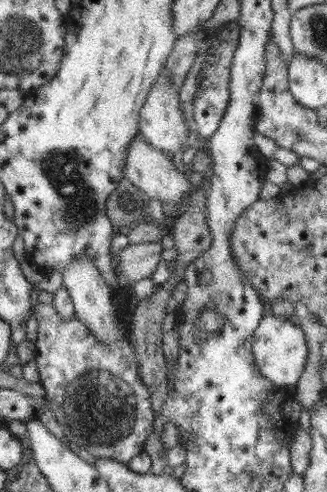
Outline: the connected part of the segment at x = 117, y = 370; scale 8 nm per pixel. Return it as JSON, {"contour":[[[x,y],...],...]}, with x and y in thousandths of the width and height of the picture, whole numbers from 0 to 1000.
{"contour":[[[355,565],[349,591],[339,591],[355,667],[373,669],[373,685],[343,705],[300,693],[239,644],[190,648],[159,616],[110,616],[101,638],[116,650],[116,671],[104,734],[141,795],[135,815],[165,837],[202,894],[294,933],[336,931],[391,943],[440,919],[480,839],[465,831],[459,793],[422,764],[416,705],[388,687],[391,606],[404,593],[379,575]]]}

